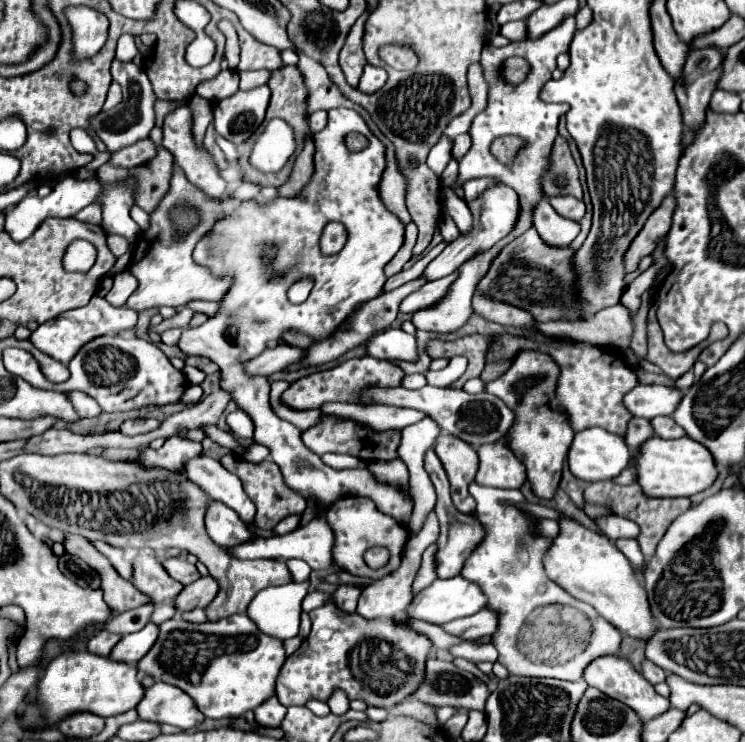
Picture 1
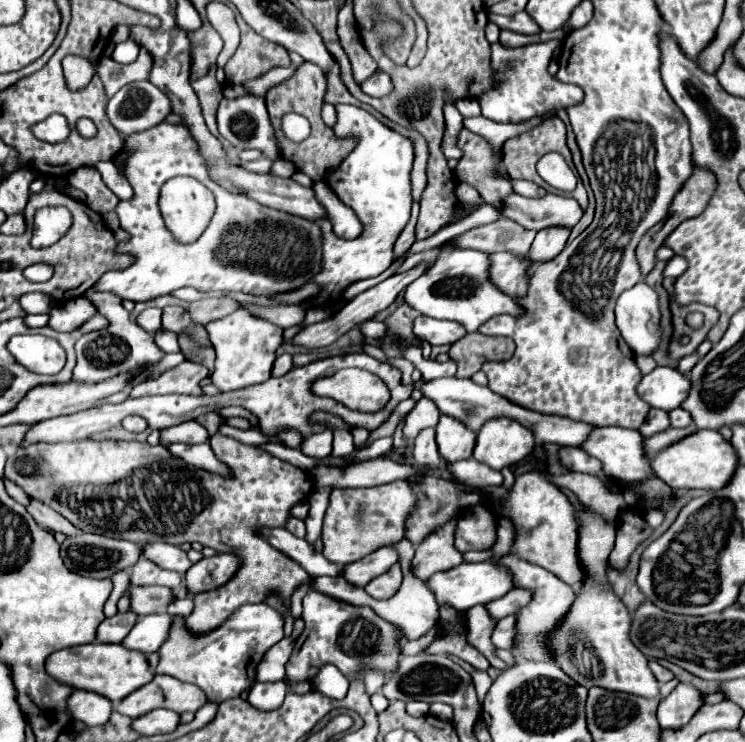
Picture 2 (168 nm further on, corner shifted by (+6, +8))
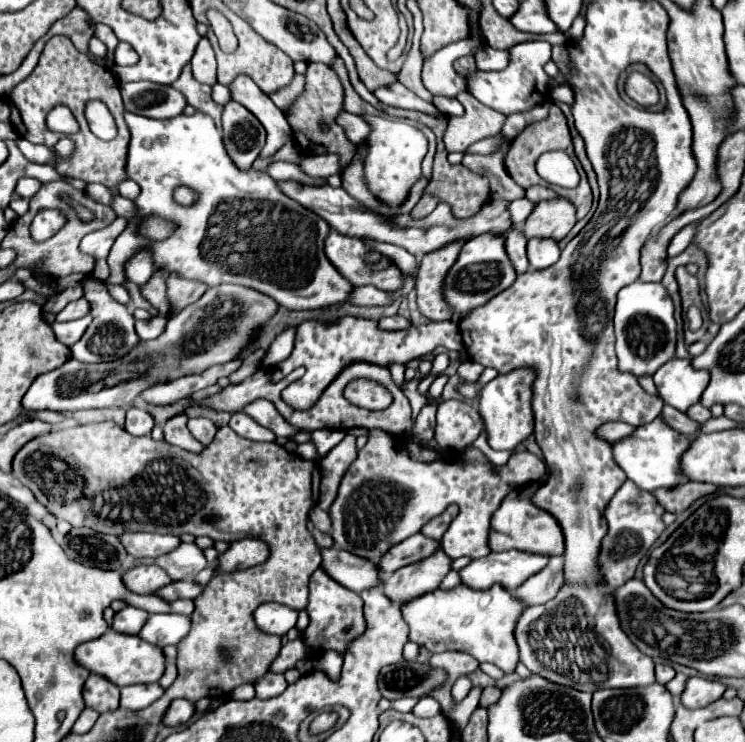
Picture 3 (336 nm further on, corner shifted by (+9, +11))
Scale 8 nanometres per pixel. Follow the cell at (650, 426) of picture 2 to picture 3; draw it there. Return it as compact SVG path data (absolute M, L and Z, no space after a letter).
M664 405L662 419L664 419L672 429L678 429L678 431L684 433L684 435L696 435L696 431L700 429L700 423L696 423L694 419L690 419L686 413L682 413L682 411L678 411L678 409L672 409L670 405Z

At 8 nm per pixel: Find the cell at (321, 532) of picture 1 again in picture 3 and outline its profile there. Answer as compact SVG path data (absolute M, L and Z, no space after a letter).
M374 429L374 431L370 431L368 443L358 451L358 459L350 465L348 473L344 475L344 479L340 483L338 497L330 507L332 539L334 539L336 547L340 547L344 551L356 553L356 555L366 557L370 561L380 561L380 557L392 545L398 545L406 537L418 533L432 517L440 515L450 503L458 503L460 521L466 523L466 551L464 551L464 557L470 557L470 559L486 557L490 553L490 549L488 549L488 543L486 543L484 537L488 537L490 517L498 509L500 501L512 489L520 489L528 483L540 481L540 477L544 473L546 473L544 461L540 461L536 455L532 455L528 451L514 451L510 455L508 463L498 467L498 465L490 463L484 457L484 453L474 449L472 445L468 445L468 449L464 449L464 453L460 453L456 461L438 459L438 461L422 463L422 461L416 461L416 459L410 457L410 453L404 447L404 441L400 437L392 437L392 433L382 431L382 429Z

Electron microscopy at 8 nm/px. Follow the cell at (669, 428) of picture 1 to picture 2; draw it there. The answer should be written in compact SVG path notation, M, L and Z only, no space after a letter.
M683 408L671 410L669 412L669 420L671 420L671 426L673 428L683 428L683 426L689 426L691 424L691 416Z

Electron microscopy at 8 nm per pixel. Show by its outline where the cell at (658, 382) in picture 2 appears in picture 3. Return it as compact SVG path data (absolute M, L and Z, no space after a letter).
M672 359L654 373L654 383L662 401L678 411L688 411L696 405L708 381L708 369L694 369L690 359Z

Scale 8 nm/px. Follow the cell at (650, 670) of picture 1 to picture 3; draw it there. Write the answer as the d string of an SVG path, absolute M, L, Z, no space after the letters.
M658 663L658 665L656 665L656 681L658 681L658 683L666 685L674 675L676 675L676 671L674 671L670 665L664 665L664 663Z

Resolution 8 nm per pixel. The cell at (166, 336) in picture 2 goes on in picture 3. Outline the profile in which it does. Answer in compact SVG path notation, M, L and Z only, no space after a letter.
M152 317L148 321L136 321L136 333L140 339L156 339L166 327L166 319Z

